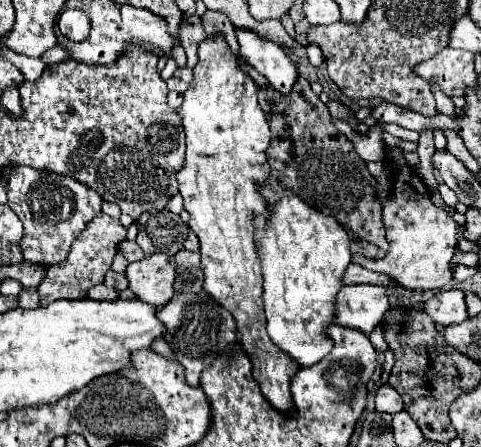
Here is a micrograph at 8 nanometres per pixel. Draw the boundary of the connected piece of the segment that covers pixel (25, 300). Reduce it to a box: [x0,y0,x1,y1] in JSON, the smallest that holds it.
[19,288,37,308]

